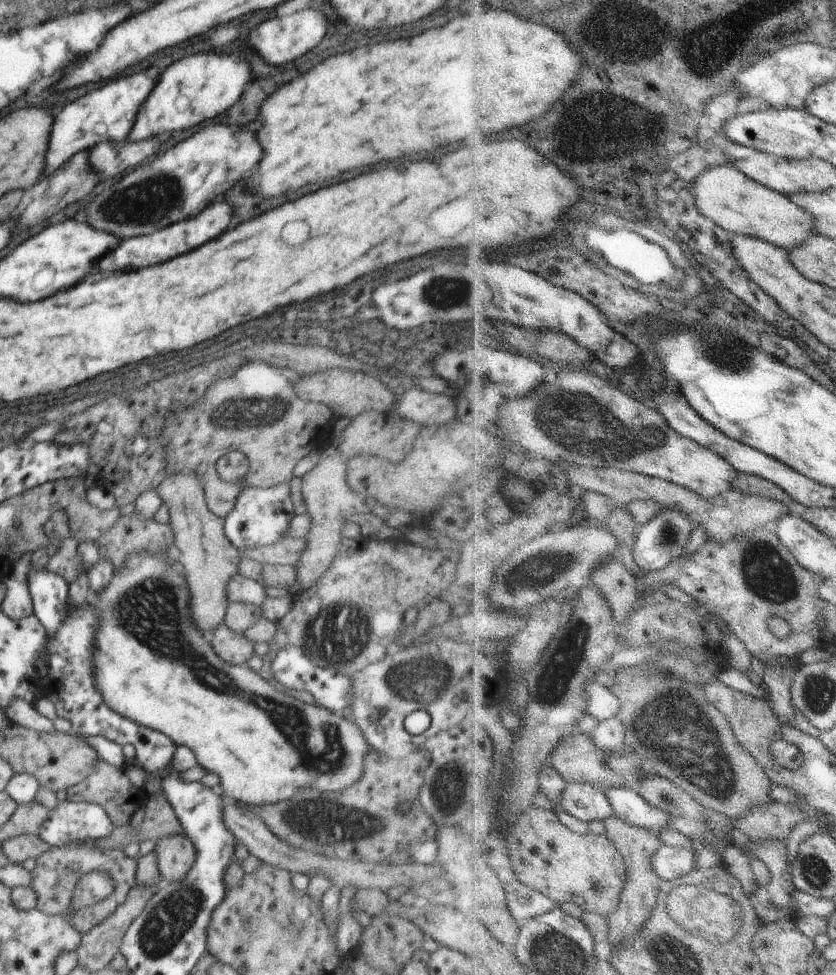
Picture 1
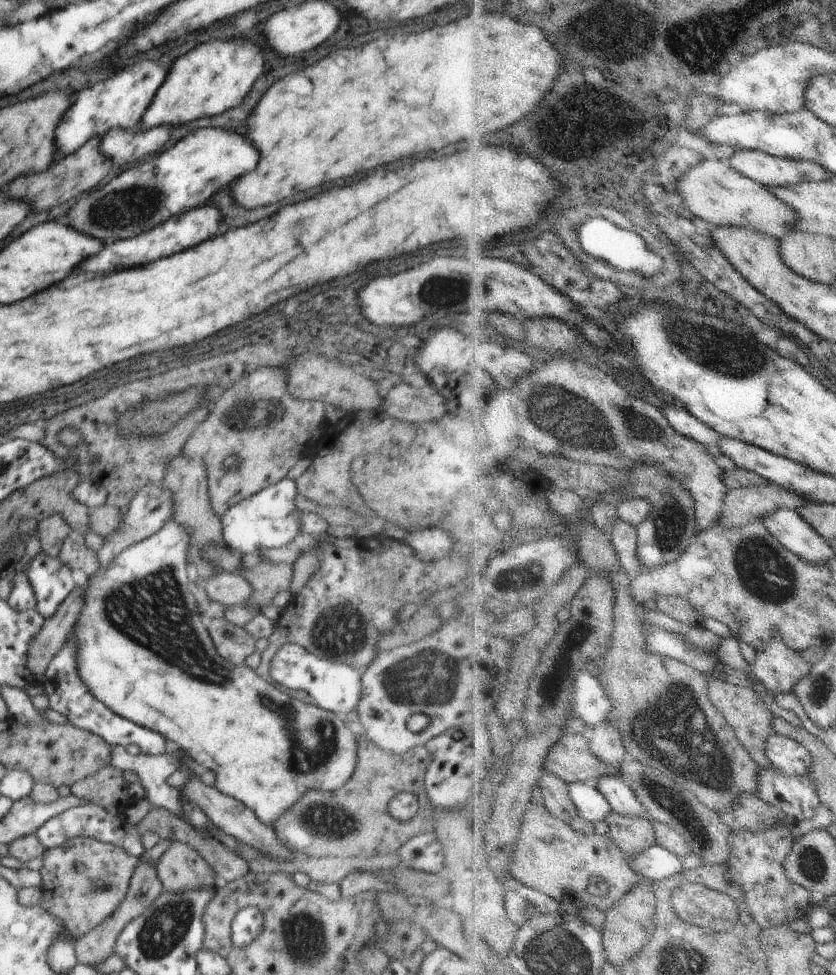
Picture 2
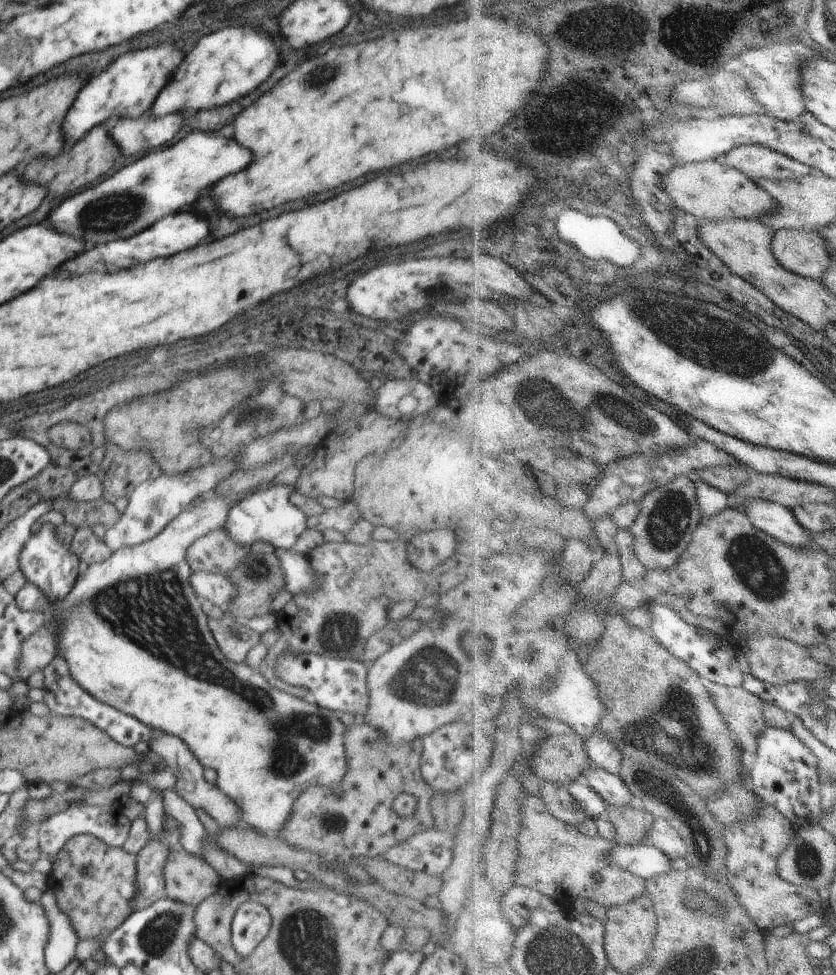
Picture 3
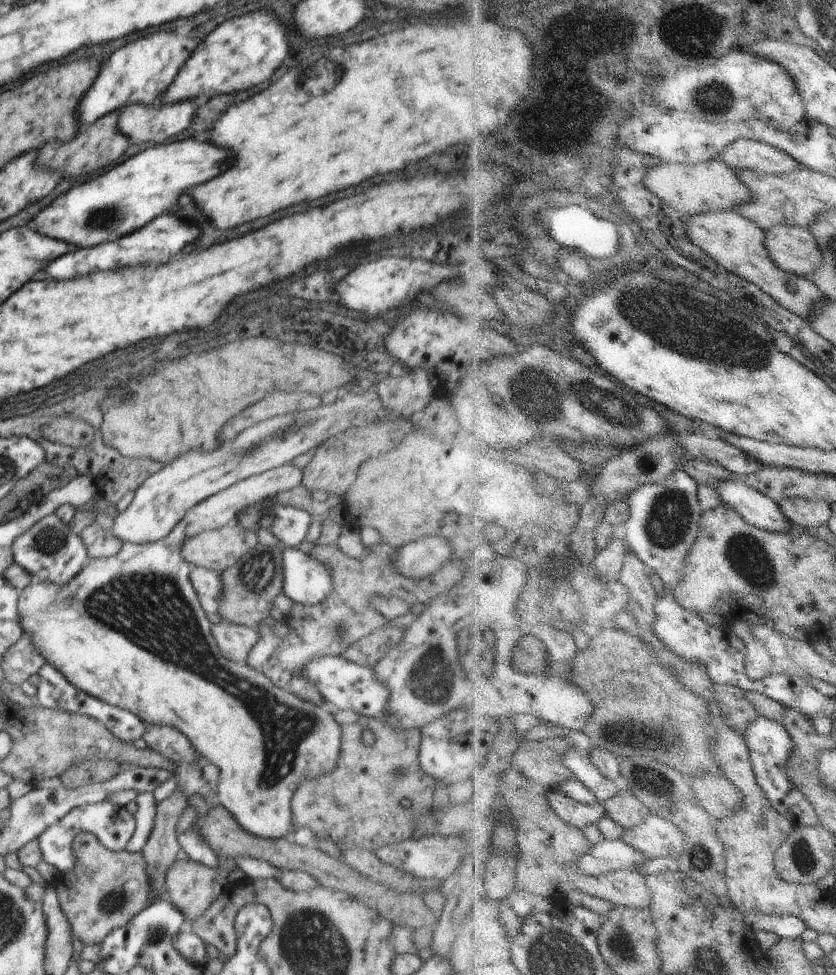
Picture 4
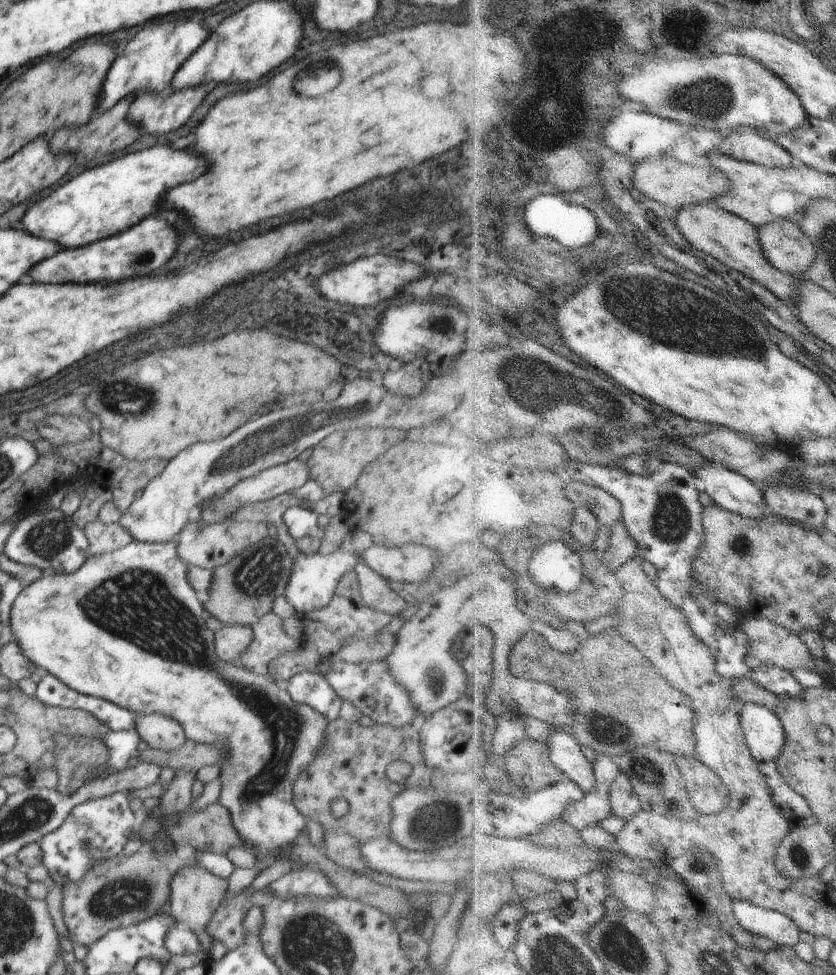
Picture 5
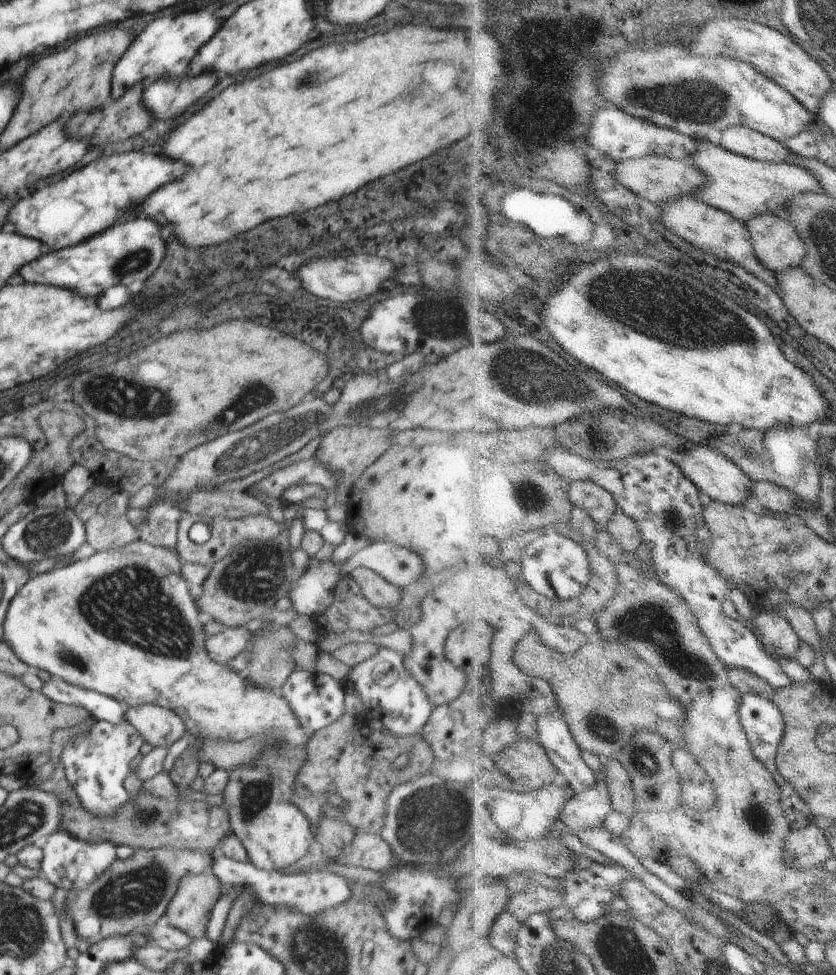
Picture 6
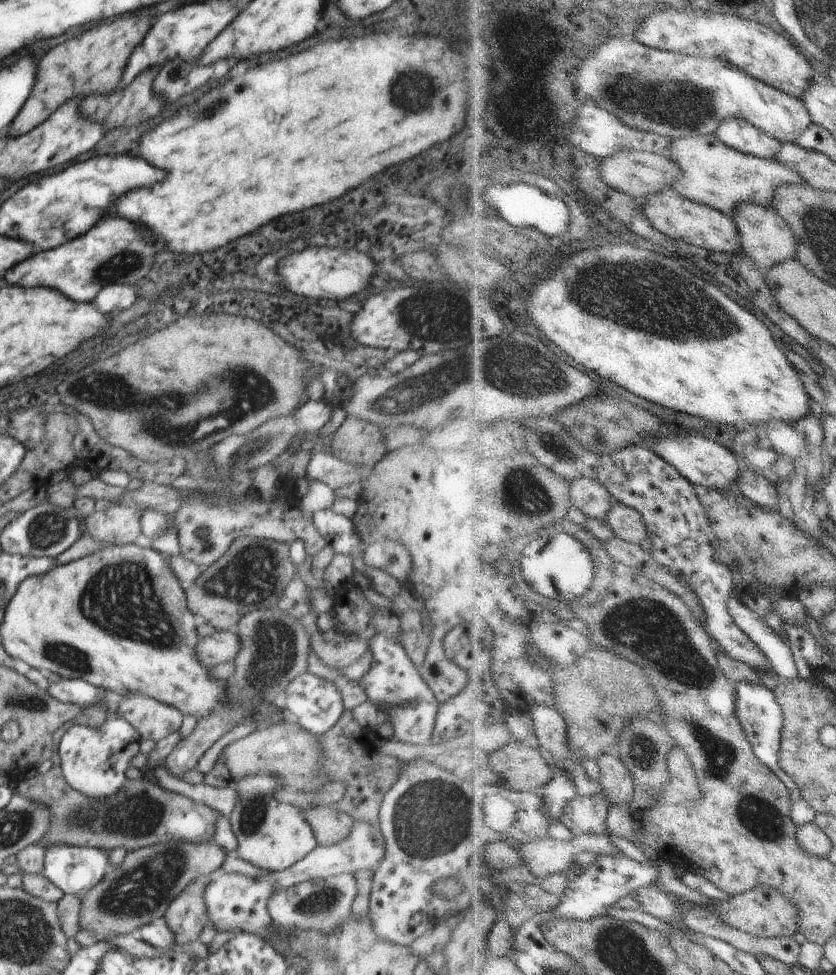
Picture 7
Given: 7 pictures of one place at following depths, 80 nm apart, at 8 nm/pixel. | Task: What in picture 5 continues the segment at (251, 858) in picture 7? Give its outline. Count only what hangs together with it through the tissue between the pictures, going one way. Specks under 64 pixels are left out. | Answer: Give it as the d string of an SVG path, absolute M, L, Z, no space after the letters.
M134 539L124 548L114 552L89 556L78 570L70 574L41 576L38 580L30 583L29 586L24 587L11 608L11 627L14 639L18 641L27 658L37 664L38 668L59 678L70 688L85 695L92 695L110 701L119 707L134 711L138 715L158 713L173 718L178 721L178 724L182 725L188 741L216 744L216 746L222 748L221 792L218 794L218 802L230 812L234 828L247 844L248 850L254 852L259 858L256 868L235 867L233 869L227 880L228 890L225 894L225 899L227 899L248 888L263 869L274 864L276 860L284 858L283 854L290 852L294 845L299 843L303 845L299 834L306 828L306 819L294 806L293 786L299 774L315 762L316 753L323 748L329 720L311 706L293 701L283 685L268 677L263 671L247 669L239 661L223 661L216 654L215 636L206 627L205 618L202 617L202 612L204 612L203 599L198 596L192 585L187 581L188 571L188 564L178 556L176 540L169 540L165 543L146 543Z

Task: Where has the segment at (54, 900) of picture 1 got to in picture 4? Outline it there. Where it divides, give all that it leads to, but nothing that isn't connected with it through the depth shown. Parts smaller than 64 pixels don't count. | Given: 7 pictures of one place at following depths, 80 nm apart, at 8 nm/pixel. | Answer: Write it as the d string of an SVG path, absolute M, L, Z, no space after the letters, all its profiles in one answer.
M78 833L72 844L75 861L71 871L62 874L55 880L57 897L62 912L65 912L66 918L71 924L73 936L86 946L101 944L114 930L126 926L133 916L160 897L154 897L151 892L146 865L141 853L110 850L92 833Z

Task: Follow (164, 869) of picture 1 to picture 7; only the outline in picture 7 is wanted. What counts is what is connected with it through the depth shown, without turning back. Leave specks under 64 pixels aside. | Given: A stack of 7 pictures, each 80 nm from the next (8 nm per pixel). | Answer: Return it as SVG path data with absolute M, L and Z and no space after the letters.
M211 877L194 879L168 905L163 918L175 934L177 946L198 939L202 929L210 921L205 892Z

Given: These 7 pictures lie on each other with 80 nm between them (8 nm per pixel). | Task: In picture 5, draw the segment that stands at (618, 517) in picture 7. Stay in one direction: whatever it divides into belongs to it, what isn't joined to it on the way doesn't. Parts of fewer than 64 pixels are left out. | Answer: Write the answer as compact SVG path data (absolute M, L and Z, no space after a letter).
M622 520L613 526L611 547L601 557L604 564L610 567L610 571L618 574L626 563L638 558L638 552L638 543L630 534L628 525Z

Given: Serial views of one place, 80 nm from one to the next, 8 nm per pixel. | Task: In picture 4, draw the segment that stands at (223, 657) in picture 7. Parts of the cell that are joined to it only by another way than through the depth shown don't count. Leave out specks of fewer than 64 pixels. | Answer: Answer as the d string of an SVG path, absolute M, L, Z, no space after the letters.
M223 620L211 625L213 637L225 659L246 663L249 650L258 642L259 632L254 627Z

